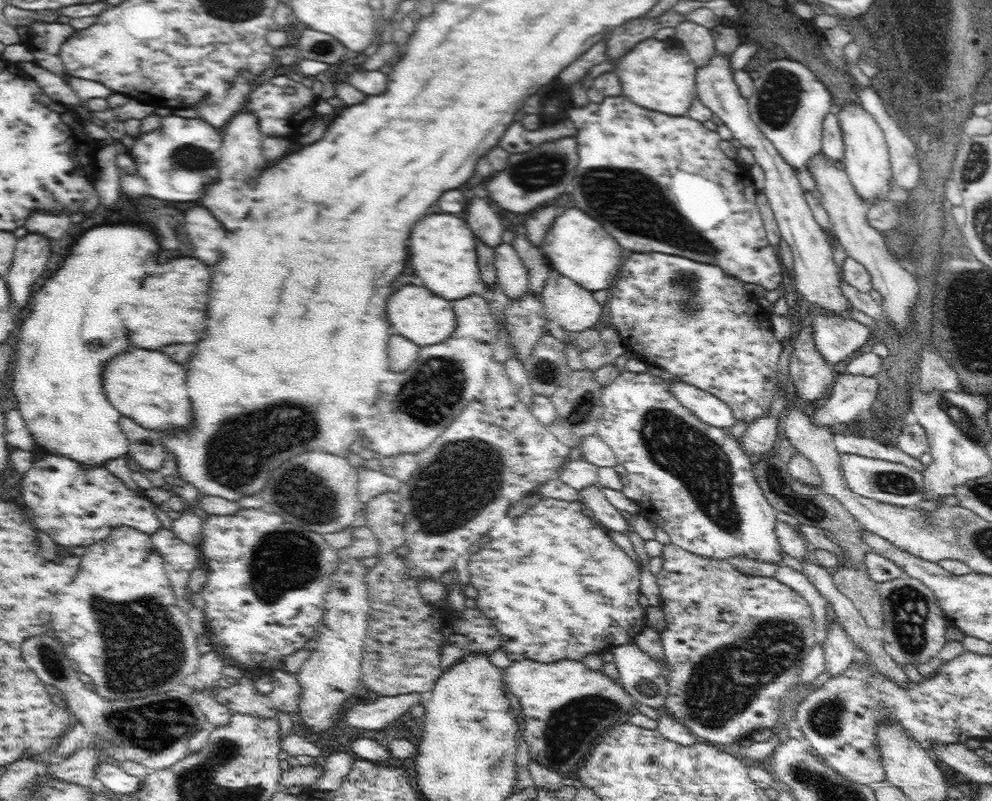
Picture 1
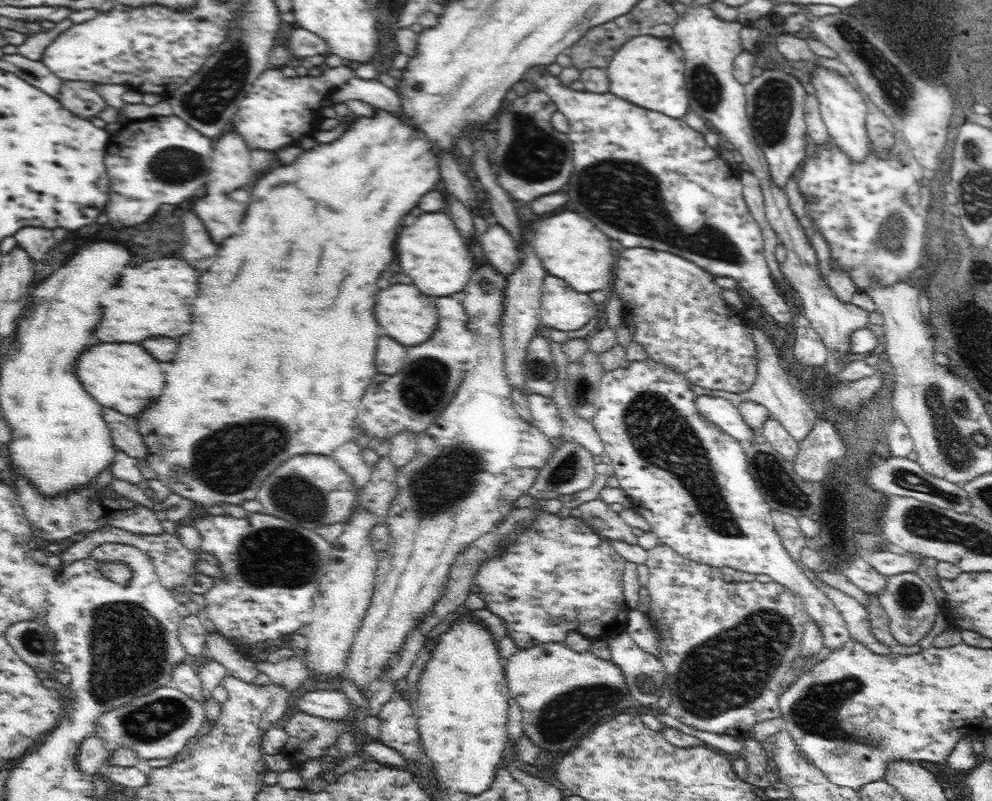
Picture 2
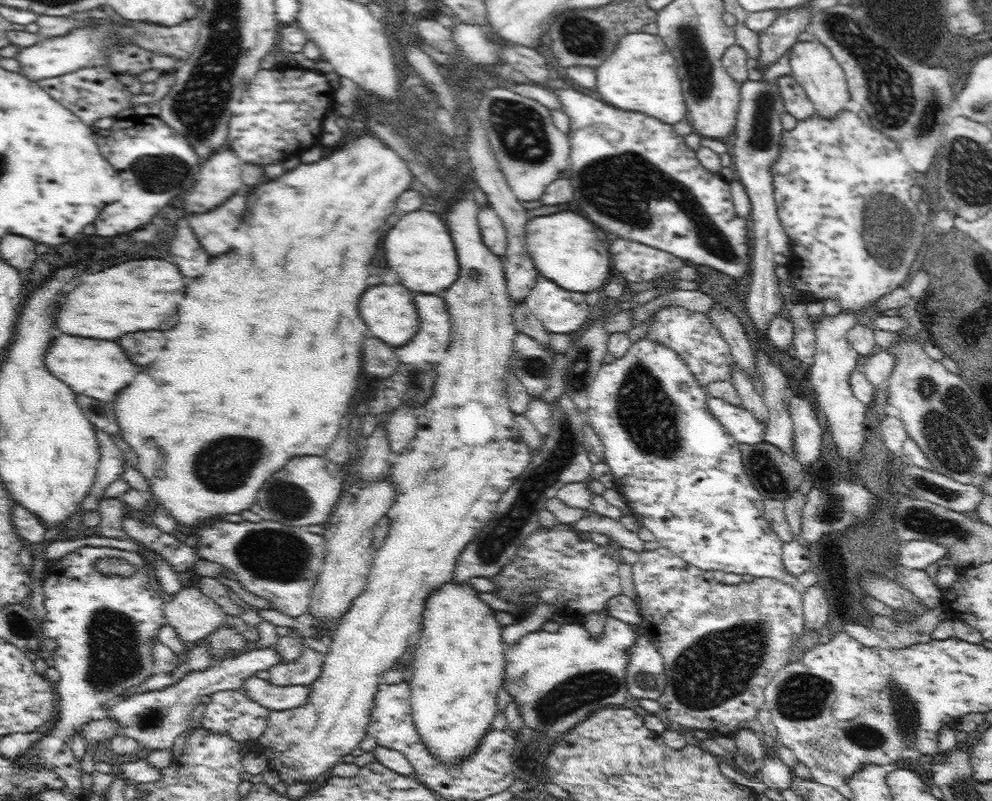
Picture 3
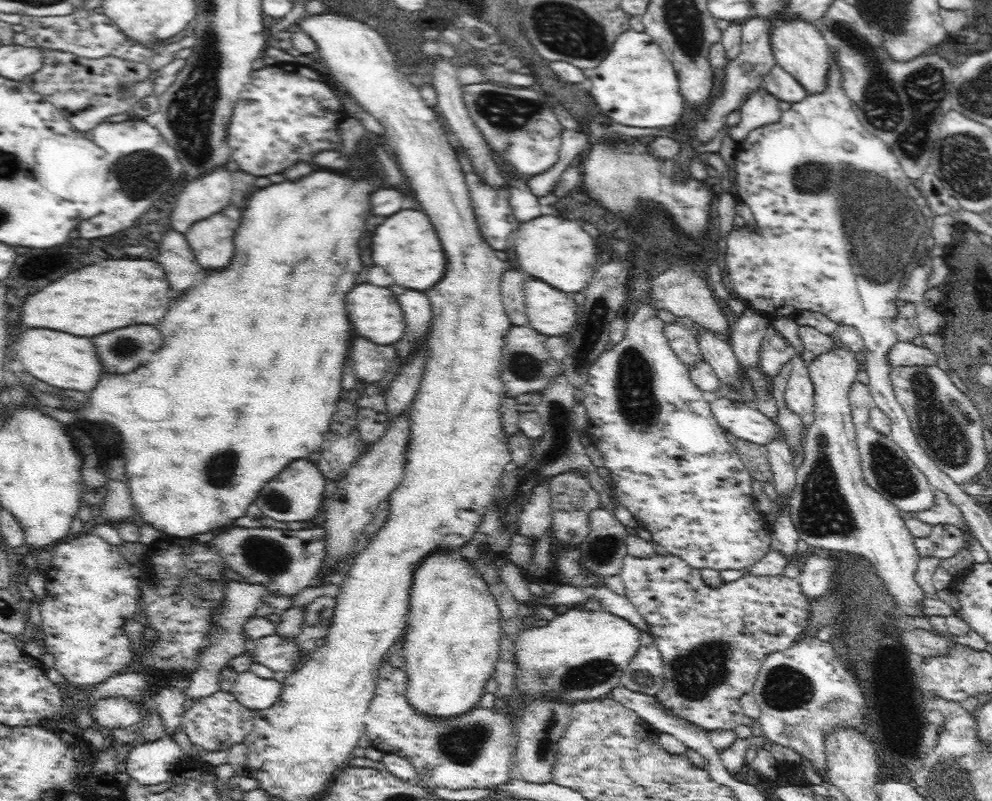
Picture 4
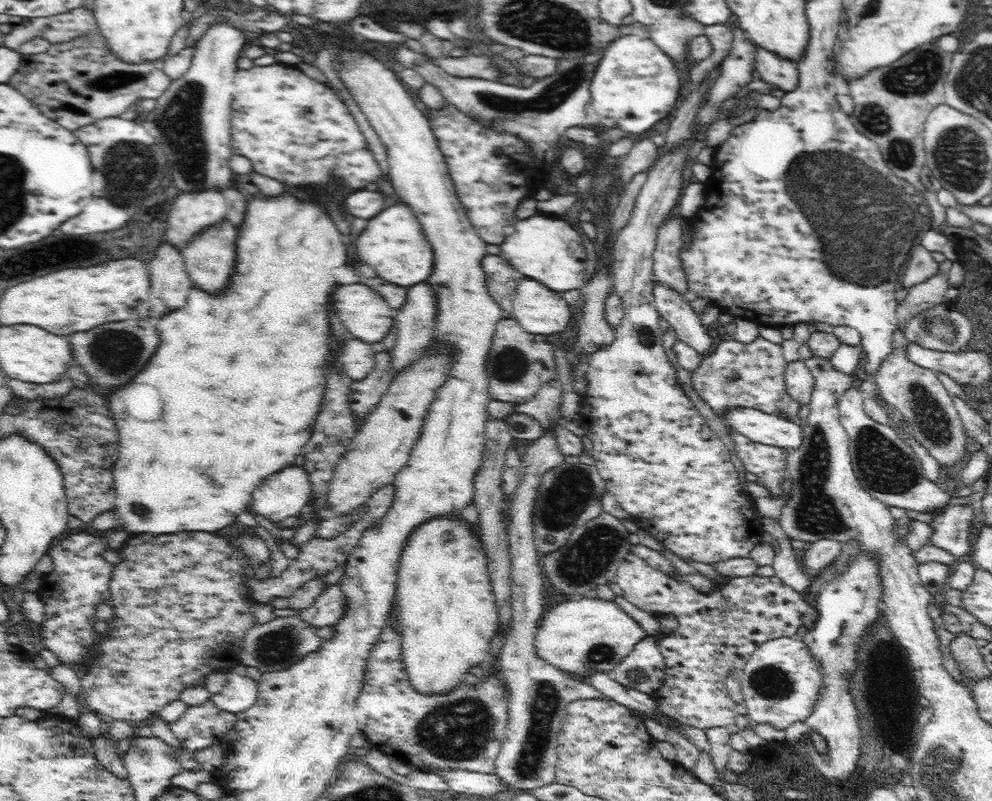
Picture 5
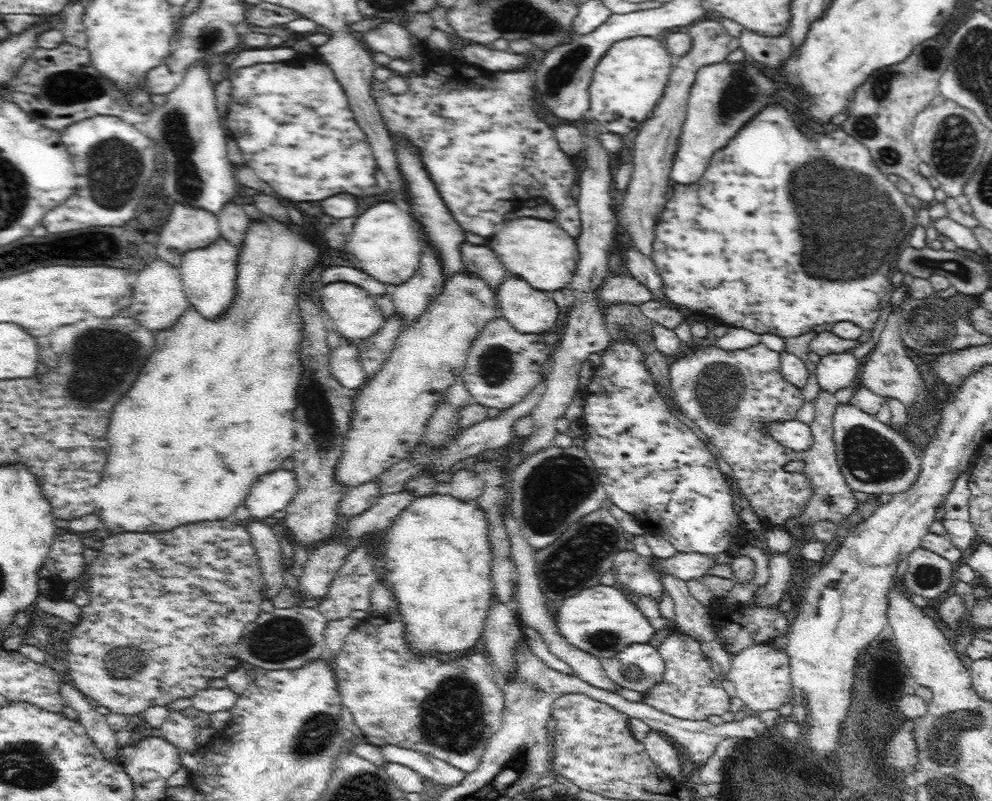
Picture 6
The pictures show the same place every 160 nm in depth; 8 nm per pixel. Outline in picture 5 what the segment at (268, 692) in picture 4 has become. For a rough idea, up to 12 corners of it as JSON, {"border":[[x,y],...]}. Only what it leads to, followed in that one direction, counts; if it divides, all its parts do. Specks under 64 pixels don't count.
{"border":[[238,665],[210,699],[237,714],[257,701],[258,682]]}

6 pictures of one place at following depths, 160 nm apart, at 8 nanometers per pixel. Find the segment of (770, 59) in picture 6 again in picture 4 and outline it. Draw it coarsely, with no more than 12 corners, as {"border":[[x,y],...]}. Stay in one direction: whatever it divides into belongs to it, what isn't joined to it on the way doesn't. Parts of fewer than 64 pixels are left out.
{"border":[[778,64],[762,88],[785,107],[808,95]]}

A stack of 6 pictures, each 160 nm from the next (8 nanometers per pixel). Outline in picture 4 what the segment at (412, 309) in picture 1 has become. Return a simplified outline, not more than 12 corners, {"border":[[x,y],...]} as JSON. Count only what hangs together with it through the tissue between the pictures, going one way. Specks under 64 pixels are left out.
{"border":[[360,284],[346,294],[356,332],[387,347],[404,336],[390,288]]}

